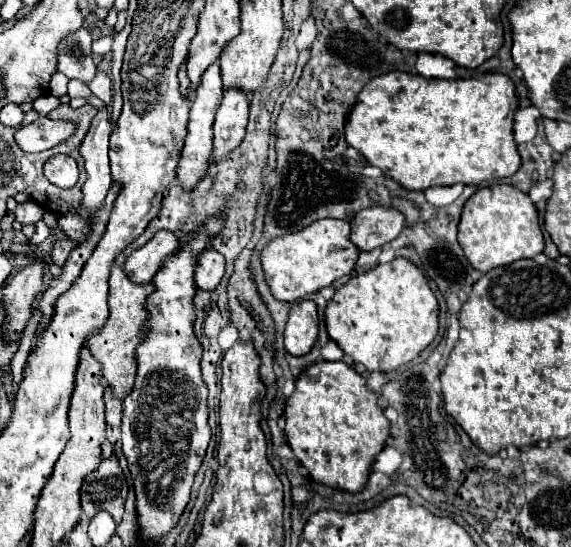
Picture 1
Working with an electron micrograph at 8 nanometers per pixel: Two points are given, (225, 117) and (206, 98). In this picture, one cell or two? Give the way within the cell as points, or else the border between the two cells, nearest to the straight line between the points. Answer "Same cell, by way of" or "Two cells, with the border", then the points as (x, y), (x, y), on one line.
Two cells, with the border (211, 167), (210, 162), (211, 151), (213, 150), (213, 125), (215, 122), (216, 112), (218, 111), (220, 104), (222, 103), (223, 93), (225, 91)

